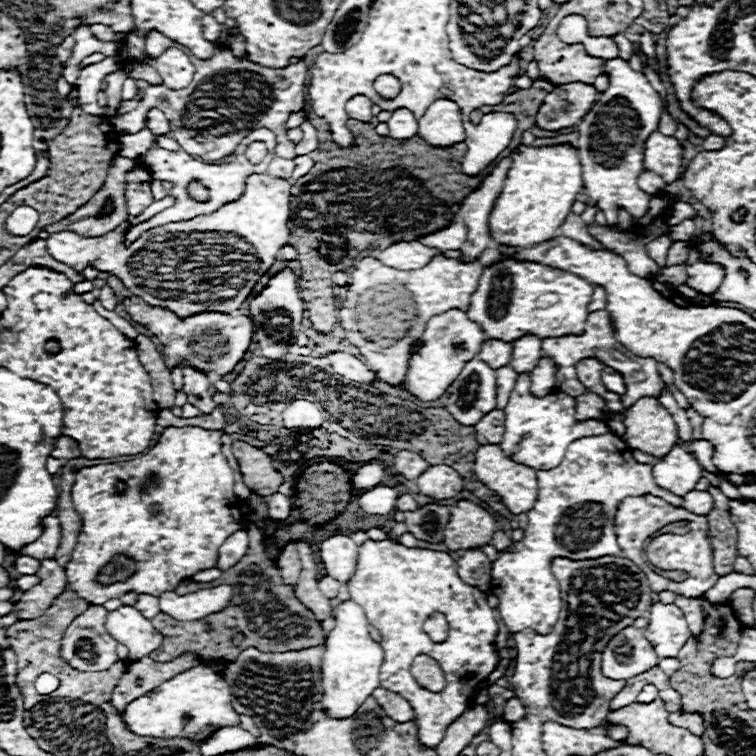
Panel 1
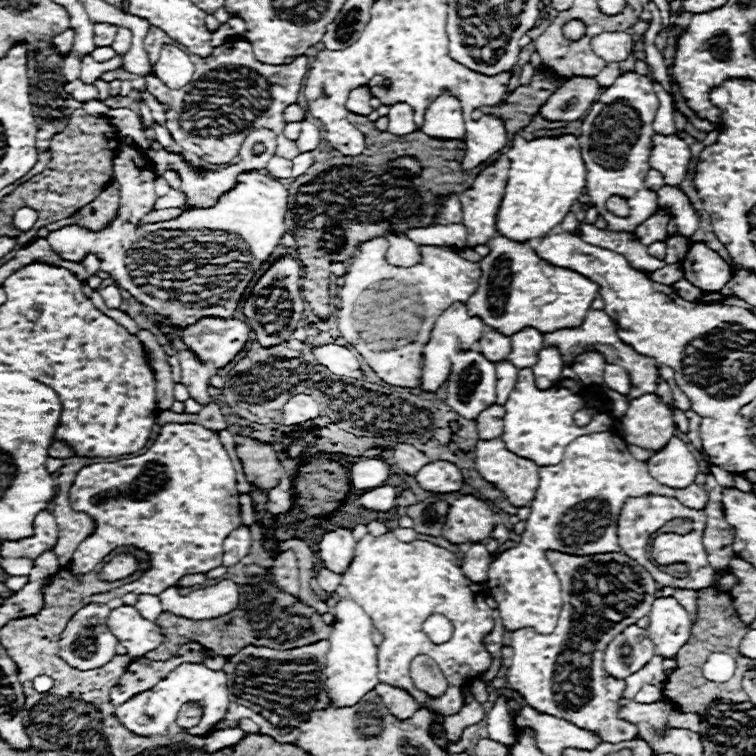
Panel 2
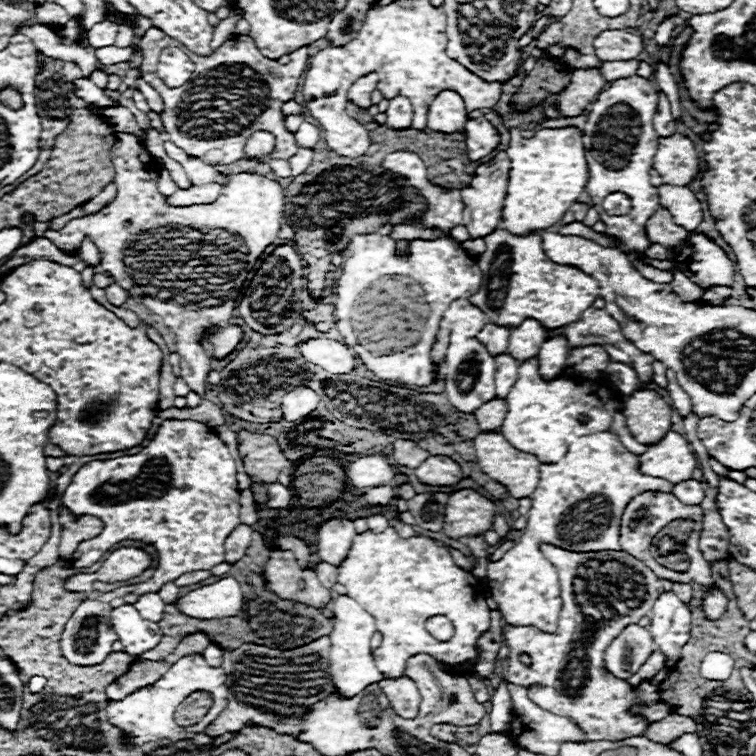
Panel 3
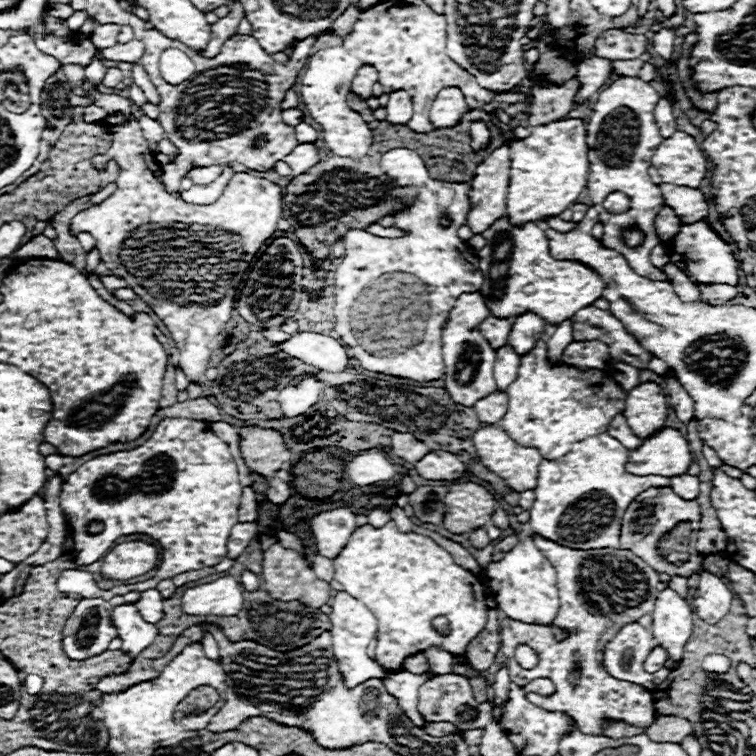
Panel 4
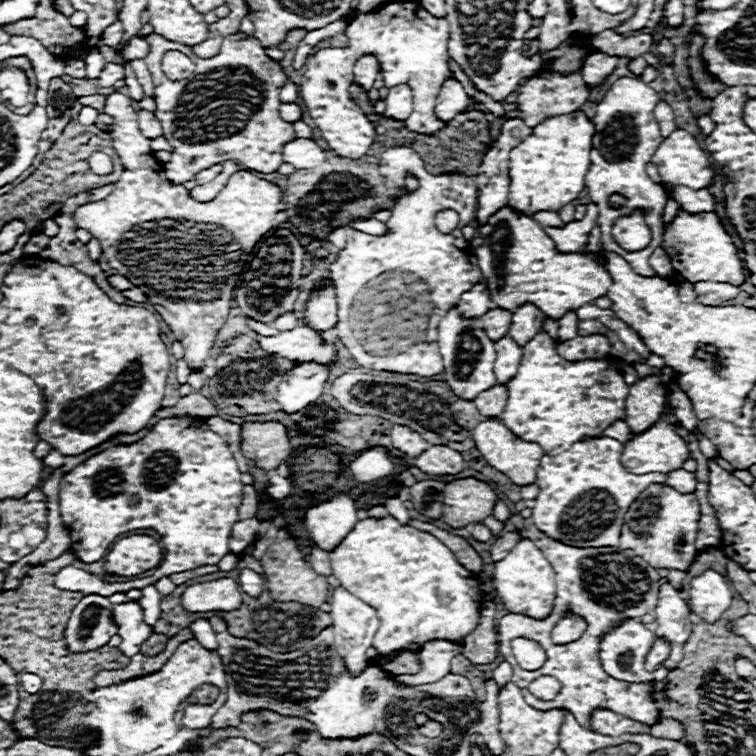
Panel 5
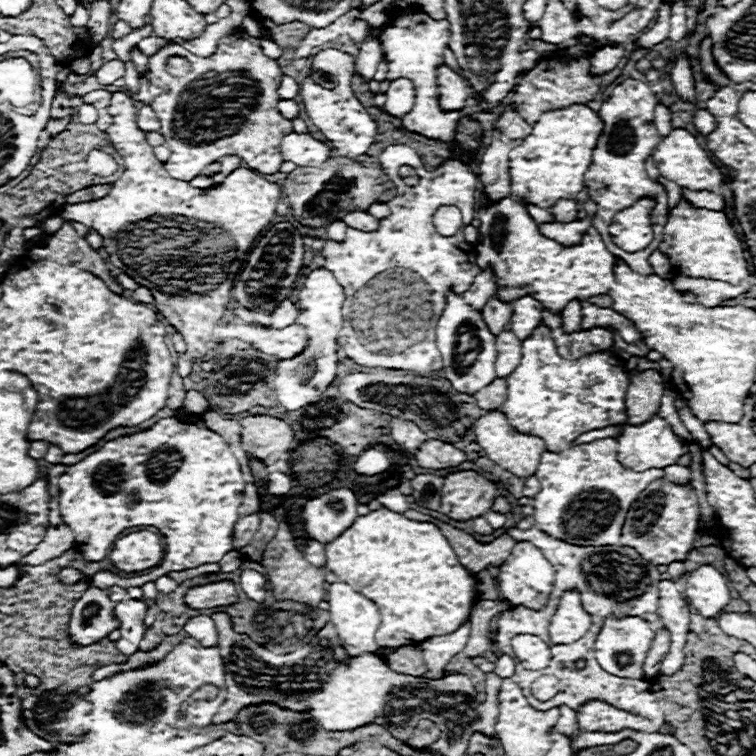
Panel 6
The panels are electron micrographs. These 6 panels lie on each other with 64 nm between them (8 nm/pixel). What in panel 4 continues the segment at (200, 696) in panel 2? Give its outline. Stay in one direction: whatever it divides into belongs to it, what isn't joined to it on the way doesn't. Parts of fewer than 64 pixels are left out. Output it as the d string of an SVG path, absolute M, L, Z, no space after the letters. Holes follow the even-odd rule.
M198 644L190 646L190 648L192 650L184 650L182 654L178 654L164 668L164 672L158 676L158 680L150 680L146 684L136 684L134 688L128 688L126 692L118 694L118 696L104 694L100 706L94 704L94 720L104 720L104 724L110 732L110 752L132 754L132 752L140 752L140 750L152 746L154 742L170 738L176 728L174 718L172 718L176 704L180 704L198 686L214 686L218 696L224 698L226 672L224 672L222 664L208 660L204 656L204 652L198 650L200 648ZM102 712L106 712L106 718Z

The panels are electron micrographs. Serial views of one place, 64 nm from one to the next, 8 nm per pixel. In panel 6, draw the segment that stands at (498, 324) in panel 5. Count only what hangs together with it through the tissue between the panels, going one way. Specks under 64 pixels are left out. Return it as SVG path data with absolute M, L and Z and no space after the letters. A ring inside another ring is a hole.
M492 298L492 300L486 304L486 308L484 308L484 312L482 312L482 318L484 318L488 330L490 330L494 336L498 336L502 330L506 330L508 322L510 322L510 318L512 318L512 306L510 306L510 304L502 304L500 300Z

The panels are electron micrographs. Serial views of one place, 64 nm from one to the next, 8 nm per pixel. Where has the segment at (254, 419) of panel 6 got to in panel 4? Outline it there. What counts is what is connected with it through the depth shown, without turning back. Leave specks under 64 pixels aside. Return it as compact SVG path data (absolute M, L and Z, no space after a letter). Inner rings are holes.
M244 426L238 430L238 434L240 452L246 466L264 478L272 478L292 458L284 446L280 432L276 430Z

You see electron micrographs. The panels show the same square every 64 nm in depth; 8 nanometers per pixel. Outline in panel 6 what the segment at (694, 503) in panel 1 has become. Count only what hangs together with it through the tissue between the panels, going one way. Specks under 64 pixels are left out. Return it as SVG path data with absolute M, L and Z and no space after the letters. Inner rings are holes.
M674 464L674 466L666 468L664 472L666 472L666 476L670 476L670 482L674 482L674 484L688 484L690 482L690 470L684 466Z

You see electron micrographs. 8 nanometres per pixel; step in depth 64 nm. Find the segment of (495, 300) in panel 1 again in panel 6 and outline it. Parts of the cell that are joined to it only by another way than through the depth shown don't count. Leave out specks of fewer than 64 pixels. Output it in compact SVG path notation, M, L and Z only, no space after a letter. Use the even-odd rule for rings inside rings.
M512 198L500 200L494 206L486 206L482 202L478 220L480 244L476 246L476 264L480 268L492 268L498 288L496 298L502 302L514 302L522 296L532 296L544 308L562 312L570 300L578 298L580 302L586 302L592 296L608 294L614 284L612 268L616 256L606 250L596 228L586 232L582 244L564 248L562 244L542 236L528 210Z

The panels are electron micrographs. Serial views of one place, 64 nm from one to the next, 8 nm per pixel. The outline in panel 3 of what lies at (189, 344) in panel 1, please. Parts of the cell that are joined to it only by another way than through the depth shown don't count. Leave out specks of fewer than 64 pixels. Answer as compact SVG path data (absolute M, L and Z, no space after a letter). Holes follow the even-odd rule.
M228 324L226 328L206 330L202 340L212 344L212 356L214 358L226 358L230 352L236 350L242 336L244 336L244 330L238 324Z

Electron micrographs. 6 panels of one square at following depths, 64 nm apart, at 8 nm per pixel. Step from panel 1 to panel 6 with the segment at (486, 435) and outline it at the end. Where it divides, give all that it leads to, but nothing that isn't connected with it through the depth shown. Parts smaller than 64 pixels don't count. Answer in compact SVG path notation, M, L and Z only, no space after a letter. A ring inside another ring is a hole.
M496 378L492 384L488 384L486 388L478 390L478 392L474 394L474 398L476 398L478 406L480 406L482 410L486 410L486 412L490 412L490 410L500 410L502 402L506 400L506 380L498 380L498 378Z

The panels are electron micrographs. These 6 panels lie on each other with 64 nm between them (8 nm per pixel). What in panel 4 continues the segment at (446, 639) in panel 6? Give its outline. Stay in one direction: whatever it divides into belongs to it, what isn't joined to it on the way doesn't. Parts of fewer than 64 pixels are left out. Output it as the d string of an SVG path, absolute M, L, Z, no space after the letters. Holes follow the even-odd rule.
M430 648L424 654L426 654L434 674L448 674L448 672L452 672L452 656L450 656L450 652L440 650L440 648ZM398 672L384 678L386 690L396 698L398 706L404 710L404 714L414 722L422 724L420 712L418 712L418 688L422 682L426 682L428 676L414 676L410 672Z

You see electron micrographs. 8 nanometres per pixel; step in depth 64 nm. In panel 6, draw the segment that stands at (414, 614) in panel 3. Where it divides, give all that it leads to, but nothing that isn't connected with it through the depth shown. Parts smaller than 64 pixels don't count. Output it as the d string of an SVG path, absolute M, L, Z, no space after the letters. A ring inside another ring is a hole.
M388 508L358 516L354 524L338 536L338 540L330 542L326 546L326 566L336 574L337 582L350 584L356 592L378 606L382 624L378 626L376 642L380 648L418 646L428 638L452 634L462 622L470 620L474 600L478 600L476 578L458 562L440 530L426 522L412 522L396 512L390 512Z

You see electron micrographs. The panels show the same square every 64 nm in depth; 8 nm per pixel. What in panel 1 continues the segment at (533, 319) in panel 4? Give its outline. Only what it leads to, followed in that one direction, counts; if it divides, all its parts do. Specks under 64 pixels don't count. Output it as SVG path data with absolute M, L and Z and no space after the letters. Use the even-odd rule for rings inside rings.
M522 336L522 340L514 342L510 366L518 374L530 374L538 366L540 356L542 356L540 340L536 336Z

